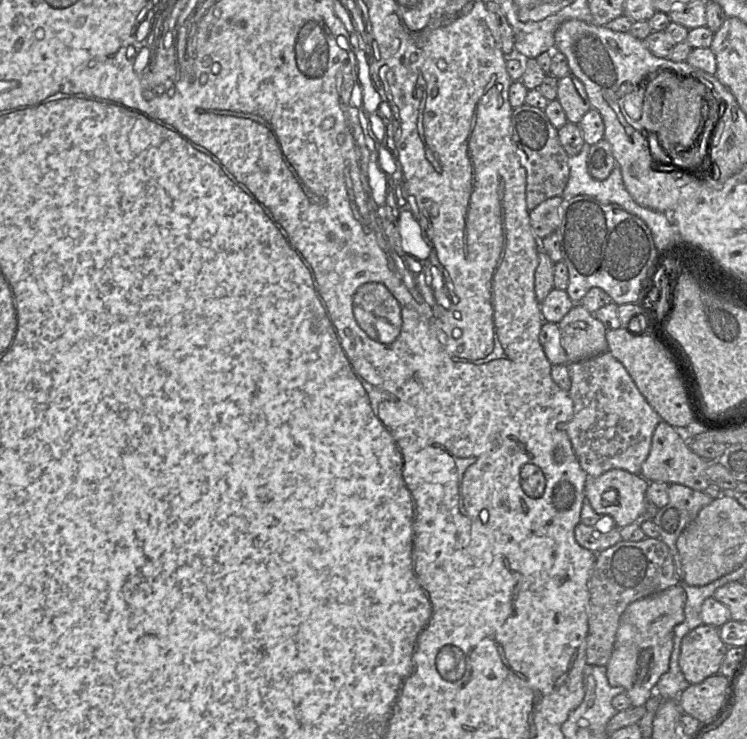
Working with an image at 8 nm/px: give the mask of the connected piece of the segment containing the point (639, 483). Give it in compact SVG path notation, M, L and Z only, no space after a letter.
M611 469L597 477L590 477L585 486L585 498L594 511L600 515L611 516L615 525L623 528L635 523L646 509L646 489L649 482L640 474L633 474L623 469Z

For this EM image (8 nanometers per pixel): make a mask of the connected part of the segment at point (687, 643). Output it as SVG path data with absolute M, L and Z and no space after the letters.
M701 624L686 634L681 642L679 666L687 683L698 684L718 674L727 649L728 646L720 638L719 628Z

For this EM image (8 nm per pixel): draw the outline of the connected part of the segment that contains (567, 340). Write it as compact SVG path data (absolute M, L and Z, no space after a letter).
M574 303L572 309L558 323L561 346L568 362L579 362L608 351L605 337L607 329L581 303Z

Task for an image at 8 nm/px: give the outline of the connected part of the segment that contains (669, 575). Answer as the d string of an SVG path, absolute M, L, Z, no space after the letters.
M660 539L621 540L599 552L589 579L586 664L606 666L614 648L620 617L630 603L679 583L670 549Z

